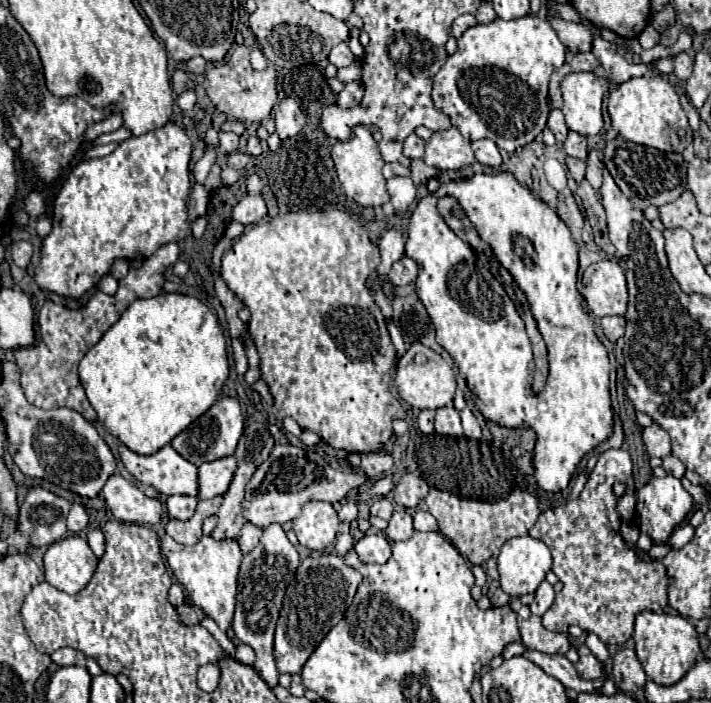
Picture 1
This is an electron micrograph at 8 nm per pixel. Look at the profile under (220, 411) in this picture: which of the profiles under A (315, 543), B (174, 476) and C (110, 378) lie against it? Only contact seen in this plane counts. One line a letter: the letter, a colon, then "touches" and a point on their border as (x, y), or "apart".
A: apart
B: touches (182, 456)
C: touches (194, 420)

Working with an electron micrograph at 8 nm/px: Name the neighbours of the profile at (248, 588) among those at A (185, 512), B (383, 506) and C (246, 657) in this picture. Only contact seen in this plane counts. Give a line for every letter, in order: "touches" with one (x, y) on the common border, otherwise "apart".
A: apart
B: apart
C: touches (251, 648)

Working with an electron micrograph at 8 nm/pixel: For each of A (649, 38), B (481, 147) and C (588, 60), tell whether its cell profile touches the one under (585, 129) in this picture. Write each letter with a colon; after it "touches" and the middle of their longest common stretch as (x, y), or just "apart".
A: apart
B: apart
C: touches (582, 71)

